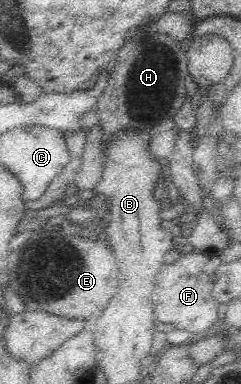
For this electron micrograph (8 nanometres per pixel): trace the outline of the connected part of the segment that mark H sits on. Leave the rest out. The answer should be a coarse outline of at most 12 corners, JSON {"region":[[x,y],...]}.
{"region":[[136,28],[96,104],[103,157],[185,101],[180,41]]}

